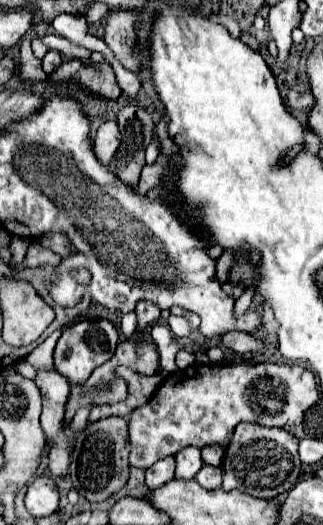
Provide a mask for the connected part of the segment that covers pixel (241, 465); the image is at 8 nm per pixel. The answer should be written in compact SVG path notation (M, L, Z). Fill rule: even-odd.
M239 424L223 456L223 488L247 492L255 498L277 498L289 492L301 474L297 438L287 430L263 428L259 424Z

